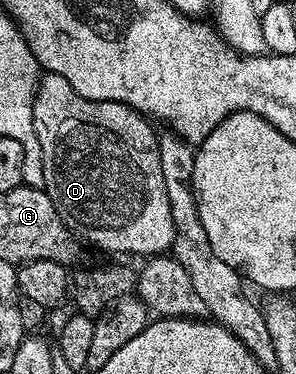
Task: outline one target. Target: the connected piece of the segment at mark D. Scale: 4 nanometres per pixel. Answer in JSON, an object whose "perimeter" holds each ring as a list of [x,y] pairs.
{"perimeter":[[[46,72],[40,78],[40,85],[35,93],[33,117],[34,133],[41,146],[42,171],[45,173],[43,189],[47,192],[50,200],[53,201],[58,215],[65,221],[66,227],[71,230],[73,235],[103,251],[133,253],[143,255],[142,257],[164,254],[174,246],[176,227],[173,225],[172,209],[170,208],[169,196],[166,194],[165,179],[162,174],[159,138],[156,131],[154,132],[152,129],[154,127],[152,122],[146,116],[123,103],[89,101],[88,98],[81,97],[69,84],[69,81],[65,81],[65,77]]]}

